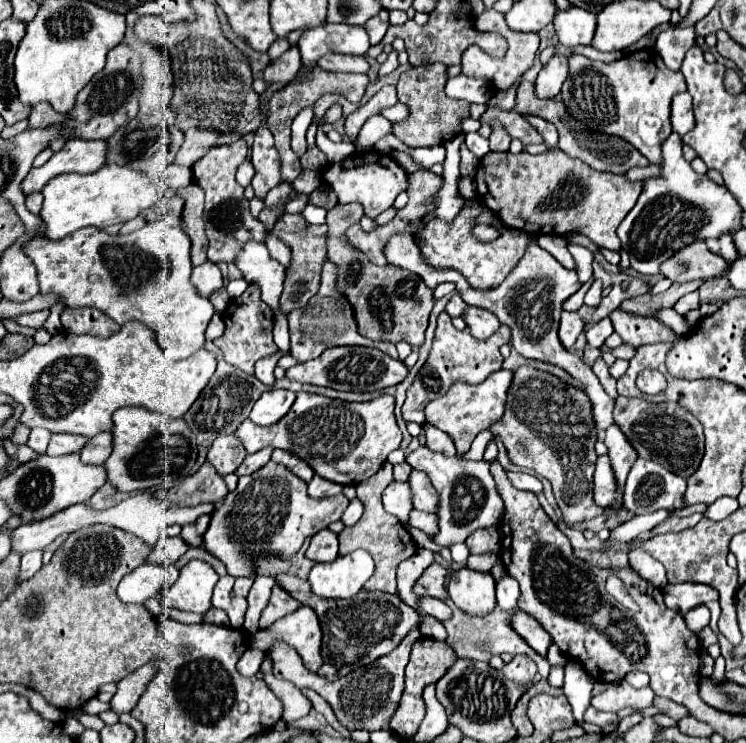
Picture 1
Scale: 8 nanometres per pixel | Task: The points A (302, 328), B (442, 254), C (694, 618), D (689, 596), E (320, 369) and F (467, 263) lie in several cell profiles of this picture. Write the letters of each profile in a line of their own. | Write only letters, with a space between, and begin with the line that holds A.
A
B F
C
D
E

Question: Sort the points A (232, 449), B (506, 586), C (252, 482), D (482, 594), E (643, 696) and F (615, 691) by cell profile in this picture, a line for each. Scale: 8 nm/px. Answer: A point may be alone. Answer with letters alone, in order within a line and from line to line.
A
B
C
D
E F

